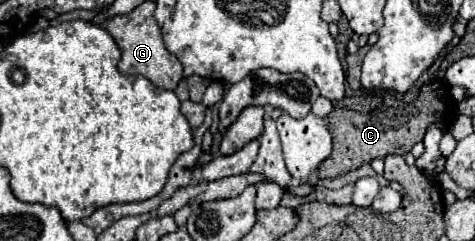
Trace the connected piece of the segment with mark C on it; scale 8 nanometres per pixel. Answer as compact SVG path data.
M434 80L422 86L420 94L412 102L404 102L400 96L384 96L382 106L368 114L360 114L346 108L334 108L328 116L328 128L334 136L334 150L332 156L324 160L322 166L318 168L318 176L336 178L354 168L360 168L362 164L372 162L374 158L386 158L388 154L404 156L406 152L412 150L416 142L422 142L424 132L430 124L446 116L450 117L449 112L452 110L448 100L453 100L449 87L442 80Z

